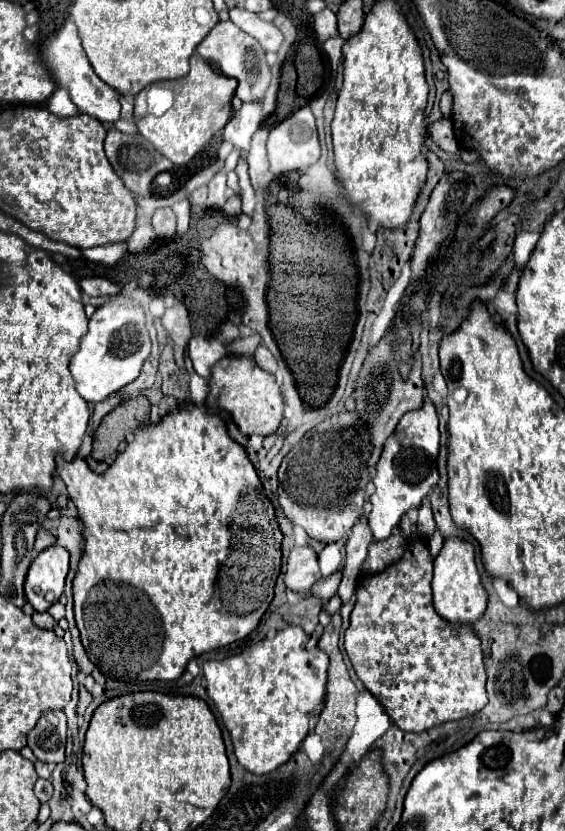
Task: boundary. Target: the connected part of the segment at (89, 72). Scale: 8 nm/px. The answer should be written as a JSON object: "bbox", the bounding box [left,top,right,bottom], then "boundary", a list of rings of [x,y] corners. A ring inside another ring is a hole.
{"bbox":[42,21,120,121],"boundary":[[[66,21],[62,25],[60,31],[56,31],[48,41],[46,45],[42,47],[42,59],[54,79],[54,83],[58,87],[66,87],[72,101],[78,105],[78,109],[86,115],[92,115],[96,117],[98,121],[118,121],[120,119],[120,103],[118,103],[118,91],[114,91],[112,87],[108,87],[92,69],[84,49],[82,49],[82,43],[80,43],[80,37],[78,37],[78,29],[72,21]]]}

